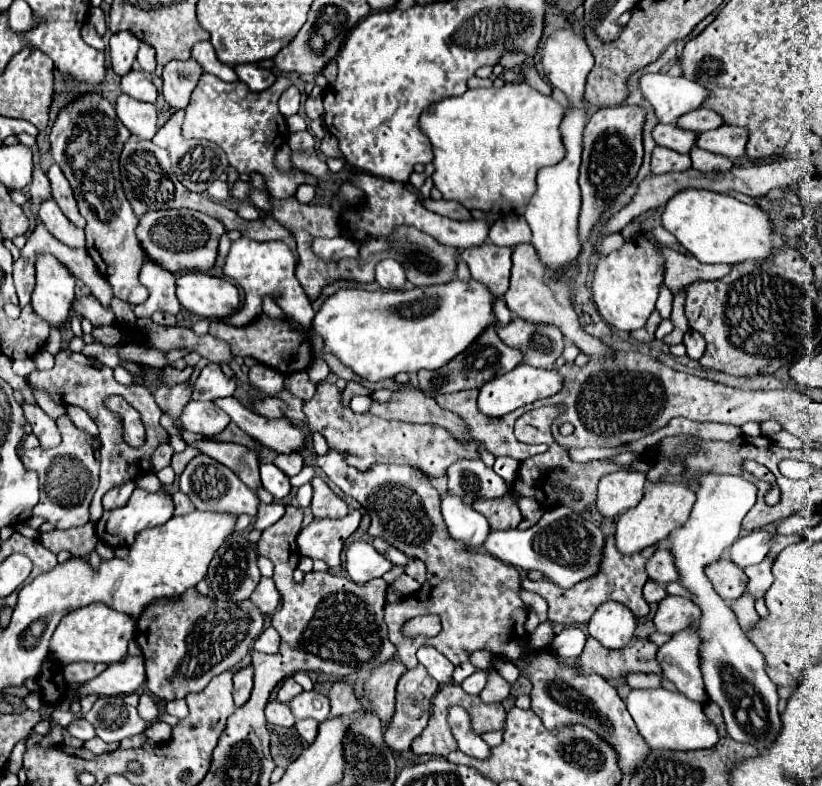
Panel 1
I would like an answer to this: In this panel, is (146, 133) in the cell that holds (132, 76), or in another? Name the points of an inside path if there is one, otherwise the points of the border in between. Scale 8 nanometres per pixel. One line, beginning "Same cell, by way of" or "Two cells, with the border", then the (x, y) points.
Two cells, with the border (123, 94), (130, 95), (131, 97), (133, 97), (133, 99), (139, 101), (155, 104)

